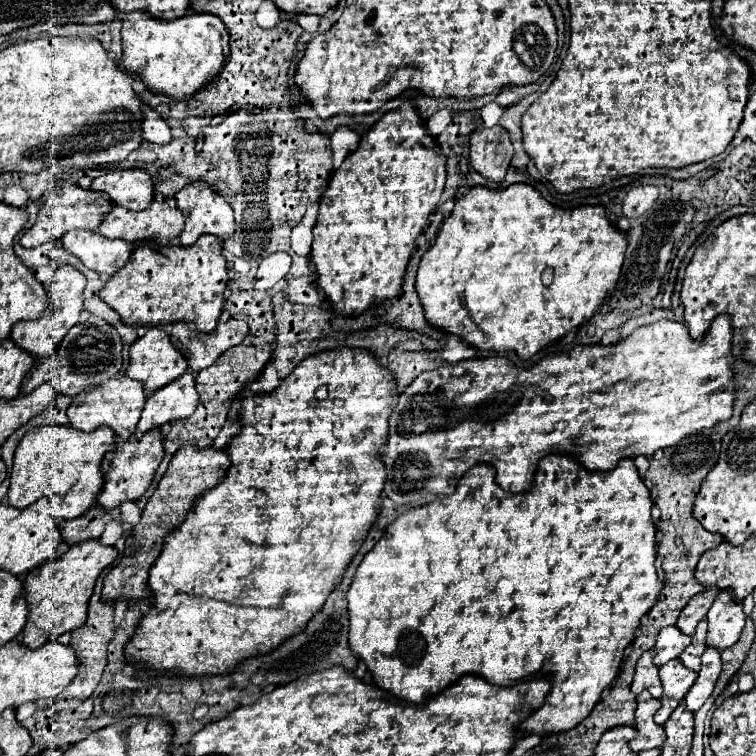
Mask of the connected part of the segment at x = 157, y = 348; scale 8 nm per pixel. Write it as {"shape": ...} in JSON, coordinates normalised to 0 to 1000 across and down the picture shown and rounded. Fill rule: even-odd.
{"shape":[[[201,431],[172,458],[172,481],[167,497],[190,505],[193,521],[225,508],[249,487],[243,471],[228,458],[214,431]]]}

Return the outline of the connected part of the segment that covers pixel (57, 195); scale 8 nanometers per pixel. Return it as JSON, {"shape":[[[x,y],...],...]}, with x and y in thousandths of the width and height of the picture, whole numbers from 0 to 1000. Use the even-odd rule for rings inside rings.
{"shape":[[[71,238],[71,246],[58,259],[58,270],[53,272],[48,296],[40,304],[32,307],[32,312],[26,315],[26,323],[32,323],[32,328],[45,328],[45,325],[61,323],[66,317],[77,317],[85,307],[90,307],[95,302],[127,304],[132,291],[138,291],[138,286],[146,278],[148,278],[148,265],[146,265],[143,257],[122,254],[119,249],[114,251],[114,249],[108,249],[103,243],[95,243],[90,238]]]}

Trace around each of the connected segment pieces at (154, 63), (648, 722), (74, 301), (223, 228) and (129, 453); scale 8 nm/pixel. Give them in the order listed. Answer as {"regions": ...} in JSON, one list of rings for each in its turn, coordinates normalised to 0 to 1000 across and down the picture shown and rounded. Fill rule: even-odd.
{"regions":[[[[196,16],[161,19],[161,85],[212,124],[249,130],[278,111],[296,87],[304,61],[296,29],[283,19],[246,19],[233,26],[212,26]]],[[[849,915],[841,923],[841,976],[836,979],[833,989],[839,995],[849,995],[857,989],[873,989],[878,981],[878,963],[865,955],[865,944],[873,937],[873,926],[862,923],[860,915]]],[[[93,349],[79,352],[79,354],[74,357],[71,370],[61,378],[71,410],[69,410],[63,418],[53,418],[53,421],[48,421],[48,423],[26,423],[24,429],[19,429],[16,442],[13,442],[16,450],[19,450],[26,460],[42,466],[42,471],[53,471],[53,474],[69,471],[71,463],[77,460],[79,450],[87,444],[87,439],[90,439],[98,429],[103,429],[103,423],[106,423],[111,378],[114,378],[114,368],[111,368],[111,362],[108,362],[106,357],[101,357],[101,354],[93,352]]],[[[251,241],[230,262],[246,288],[238,310],[241,325],[257,323],[265,310],[283,310],[291,317],[310,310],[310,280],[304,270],[272,241]]],[[[209,566],[193,571],[185,582],[164,582],[156,577],[148,598],[140,601],[138,606],[140,611],[135,614],[138,646],[130,656],[130,667],[138,669],[138,675],[148,675],[148,672],[156,672],[167,661],[183,661],[196,648],[214,606],[217,606],[217,582]]]]}

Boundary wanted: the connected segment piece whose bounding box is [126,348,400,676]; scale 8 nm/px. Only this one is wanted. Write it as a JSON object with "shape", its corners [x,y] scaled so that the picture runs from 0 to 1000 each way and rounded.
{"shape":[[[442,460],[442,463],[413,468],[402,474],[370,505],[365,516],[349,519],[349,521],[333,521],[333,519],[328,521],[331,524],[320,526],[320,540],[315,553],[315,561],[320,563],[317,574],[312,574],[299,590],[299,601],[307,614],[299,622],[296,635],[259,661],[243,693],[238,693],[238,698],[233,698],[233,704],[222,709],[222,714],[217,717],[214,733],[198,751],[196,775],[201,783],[206,783],[206,796],[201,799],[198,812],[185,820],[183,836],[167,854],[167,868],[172,873],[190,876],[193,884],[198,886],[241,889],[251,894],[299,892],[323,868],[333,868],[339,862],[354,862],[354,857],[365,857],[370,847],[378,847],[381,841],[399,836],[402,825],[426,804],[429,794],[434,791],[434,783],[439,783],[444,770],[450,770],[450,762],[455,759],[458,749],[479,722],[487,706],[487,698],[497,688],[500,675],[505,669],[511,616],[505,614],[503,601],[513,579],[513,553],[519,540],[524,537],[529,519],[524,516],[524,503],[519,492],[511,484],[505,484],[503,476],[492,471],[492,466],[484,466],[484,460]]]}

